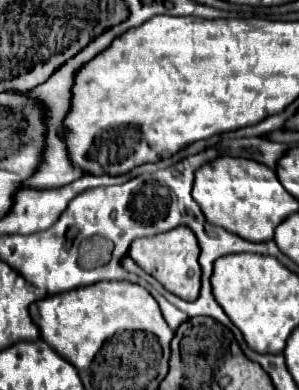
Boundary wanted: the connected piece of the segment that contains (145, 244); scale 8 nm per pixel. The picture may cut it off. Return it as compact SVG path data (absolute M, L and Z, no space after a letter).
M178 226L174 230L156 234L156 236L148 236L148 238L138 238L132 242L128 256L148 274L152 274L166 290L170 290L172 294L180 296L182 300L196 300L198 292L200 292L200 264L198 264L198 244L196 244L196 236L192 234L190 228L186 226Z

